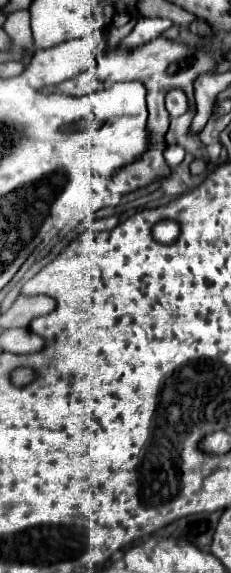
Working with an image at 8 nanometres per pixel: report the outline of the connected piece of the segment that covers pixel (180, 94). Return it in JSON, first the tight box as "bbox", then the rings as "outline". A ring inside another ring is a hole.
{"bbox":[166,88,188,118],"outline":[[[174,88],[166,94],[166,110],[170,118],[178,118],[188,110],[188,99],[182,90]]]}

